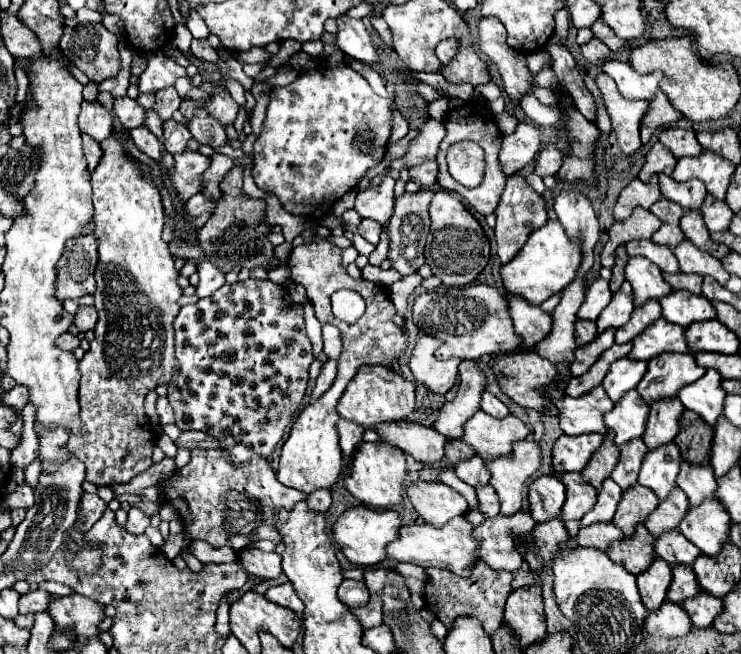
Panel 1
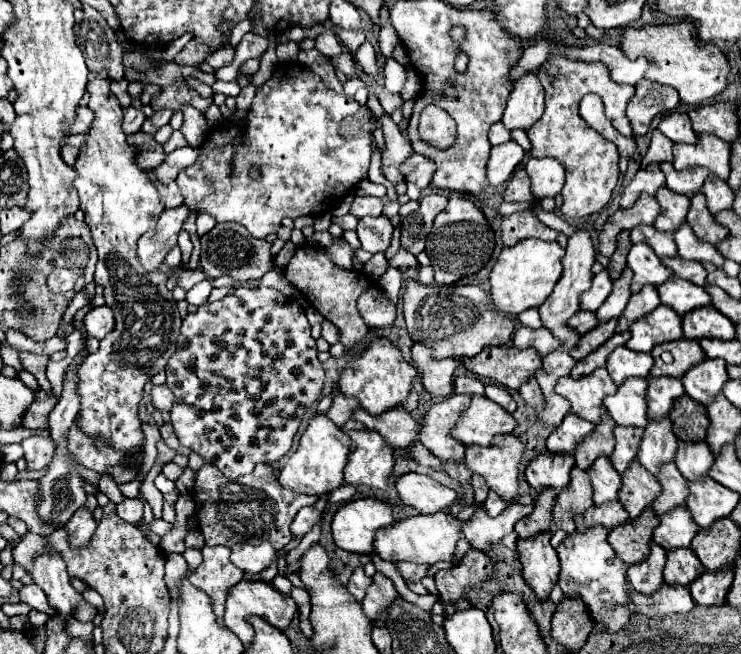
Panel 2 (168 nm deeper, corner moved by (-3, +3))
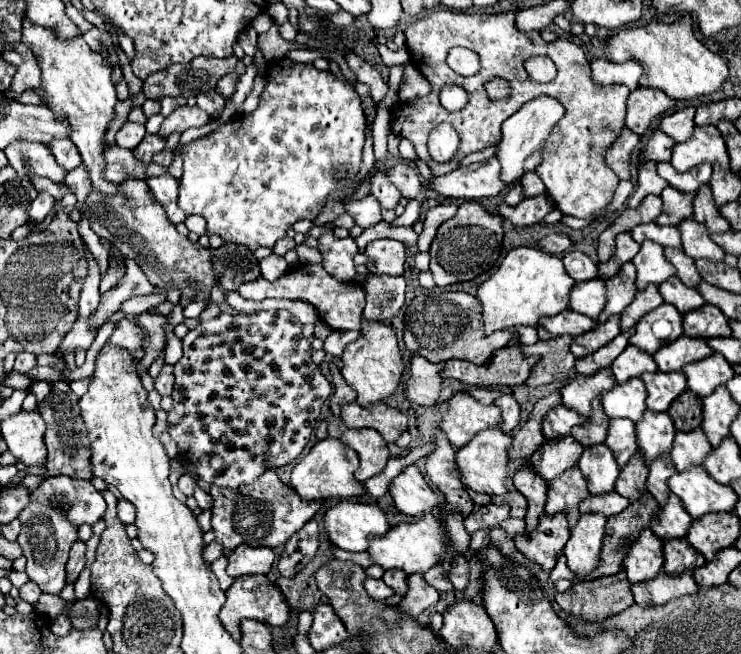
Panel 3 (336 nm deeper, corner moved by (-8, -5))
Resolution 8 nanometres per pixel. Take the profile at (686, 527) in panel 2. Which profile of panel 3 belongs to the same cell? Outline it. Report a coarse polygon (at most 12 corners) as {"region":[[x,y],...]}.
{"region":[[671,494],[651,530],[659,540],[685,538],[693,520]]}

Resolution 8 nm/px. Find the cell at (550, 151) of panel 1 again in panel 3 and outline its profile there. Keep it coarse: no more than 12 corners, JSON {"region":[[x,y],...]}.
{"region":[[551,196],[525,198],[515,208],[503,208],[501,216],[515,226],[541,222],[551,210]]}

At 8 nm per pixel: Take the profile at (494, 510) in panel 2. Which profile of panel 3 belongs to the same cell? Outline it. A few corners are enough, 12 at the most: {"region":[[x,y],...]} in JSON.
{"region":[[507,492],[503,502],[509,504],[511,516],[523,518],[527,500],[521,492]]}

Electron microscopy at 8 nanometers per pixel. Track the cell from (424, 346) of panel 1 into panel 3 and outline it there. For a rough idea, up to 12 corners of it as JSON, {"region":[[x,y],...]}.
{"region":[[413,356],[407,396],[435,406],[441,394],[443,364]]}

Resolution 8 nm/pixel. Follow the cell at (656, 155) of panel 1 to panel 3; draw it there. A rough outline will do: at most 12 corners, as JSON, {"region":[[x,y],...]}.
{"region":[[661,130],[641,152],[641,160],[669,162],[675,142]]}

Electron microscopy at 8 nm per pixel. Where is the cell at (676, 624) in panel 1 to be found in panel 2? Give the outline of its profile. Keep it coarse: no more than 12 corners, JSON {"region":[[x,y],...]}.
{"region":[[662,582],[658,594],[630,588],[634,610],[644,616],[686,614],[694,600],[688,588]]}

